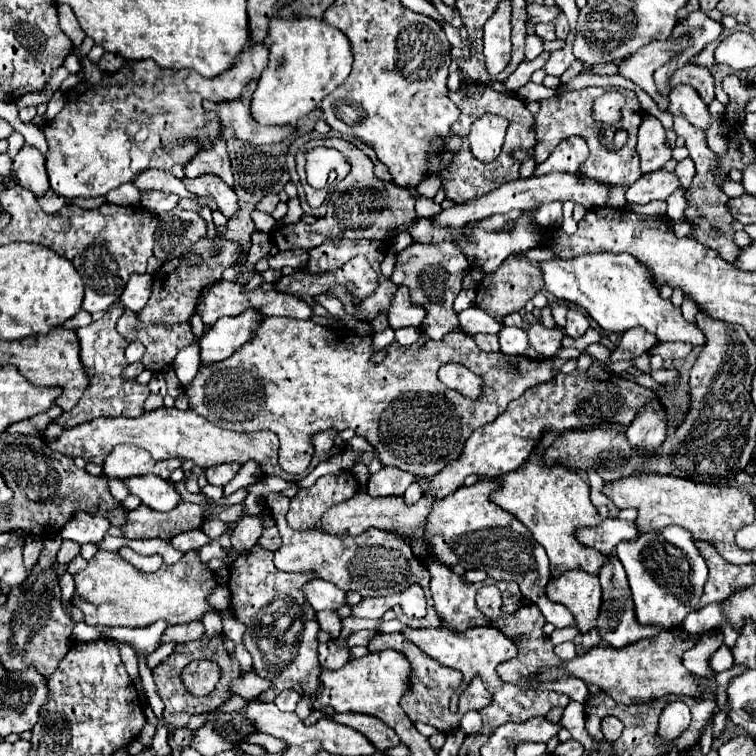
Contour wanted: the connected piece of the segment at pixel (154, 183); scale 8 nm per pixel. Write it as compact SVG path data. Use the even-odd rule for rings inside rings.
M145 170L133 180L133 184L139 188L139 192L161 190L161 192L173 192L181 198L193 198L191 192L185 190L181 180L177 180L173 174L161 172L161 170Z

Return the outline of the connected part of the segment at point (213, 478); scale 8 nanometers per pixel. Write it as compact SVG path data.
M217 464L213 468L207 468L205 474L207 474L207 480L209 484L215 484L215 486L225 486L227 482L231 482L235 478L235 474L241 470L241 464Z

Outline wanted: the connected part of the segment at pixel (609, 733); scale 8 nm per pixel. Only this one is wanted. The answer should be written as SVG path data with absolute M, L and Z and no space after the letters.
M607 716L603 720L603 724L601 724L601 730L603 730L603 736L607 740L617 740L621 736L621 732L623 732L623 724L615 716Z

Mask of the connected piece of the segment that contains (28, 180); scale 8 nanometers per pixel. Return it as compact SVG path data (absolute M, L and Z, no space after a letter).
M25 144L13 162L13 172L17 176L19 186L29 188L37 198L45 196L49 190L47 170L45 170L45 156L35 148Z

